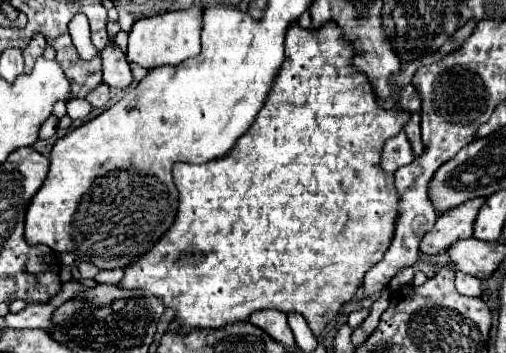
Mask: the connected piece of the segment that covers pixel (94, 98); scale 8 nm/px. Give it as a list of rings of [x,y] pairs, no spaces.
[[[106,83],[98,85],[86,99],[88,99],[88,103],[90,103],[92,107],[104,107],[104,105],[108,103],[108,99],[110,99],[110,89],[108,89],[108,85],[106,85]]]

